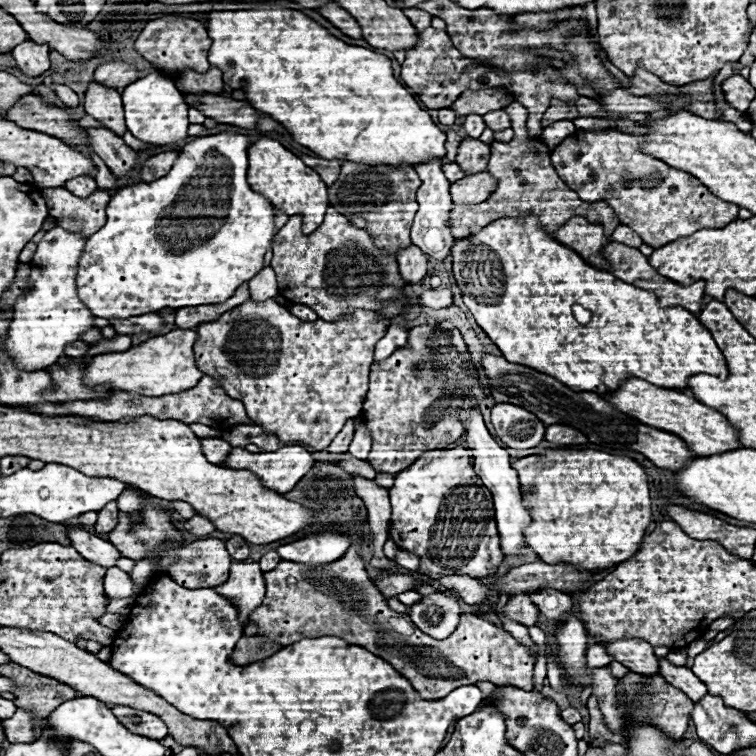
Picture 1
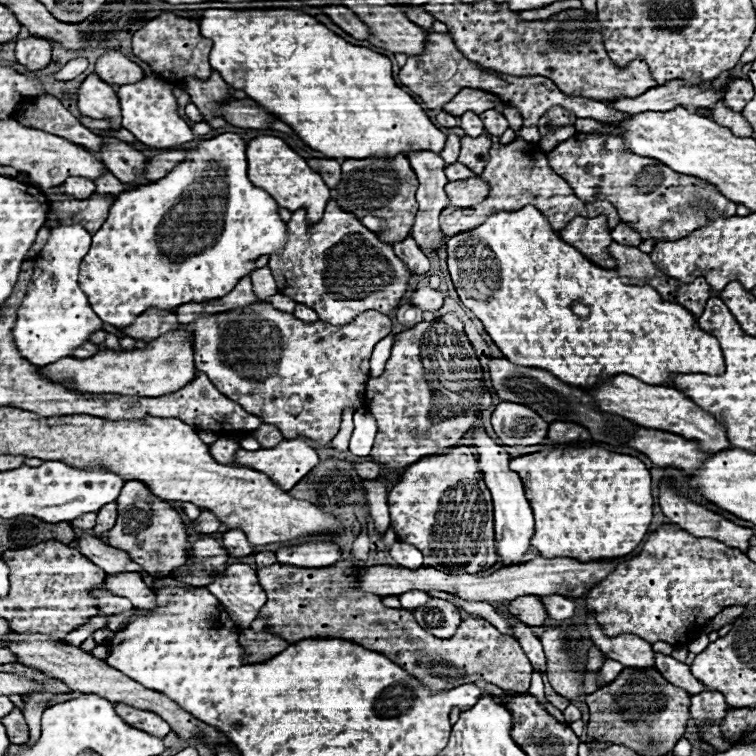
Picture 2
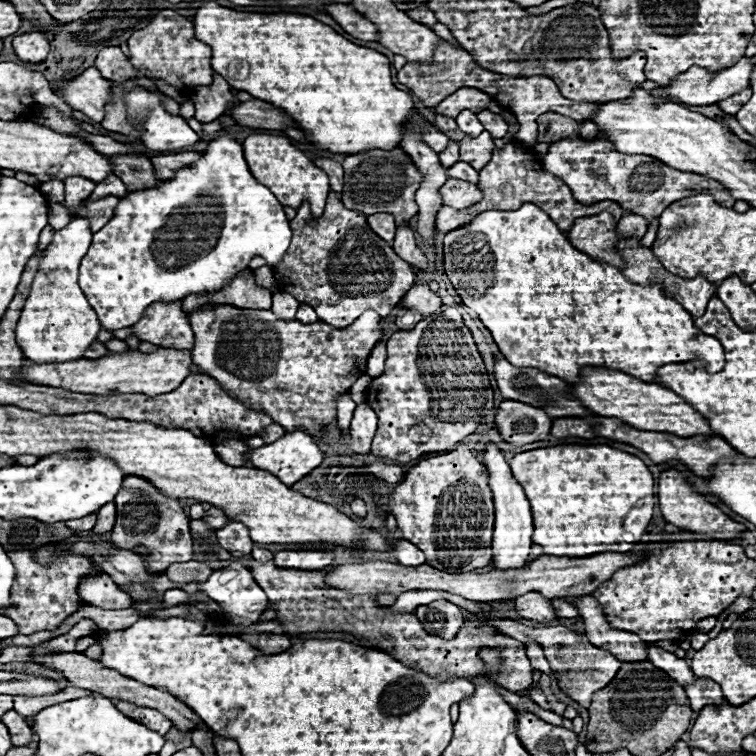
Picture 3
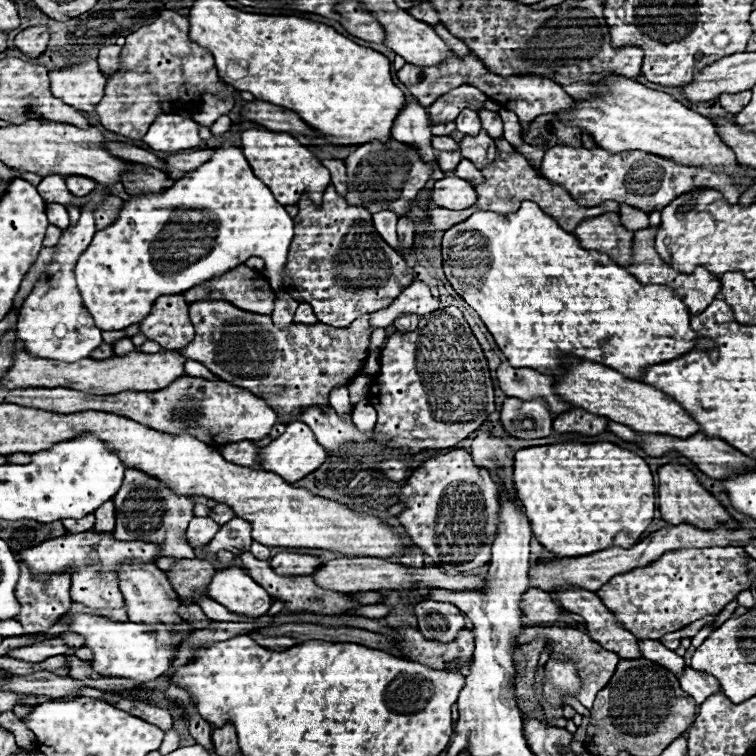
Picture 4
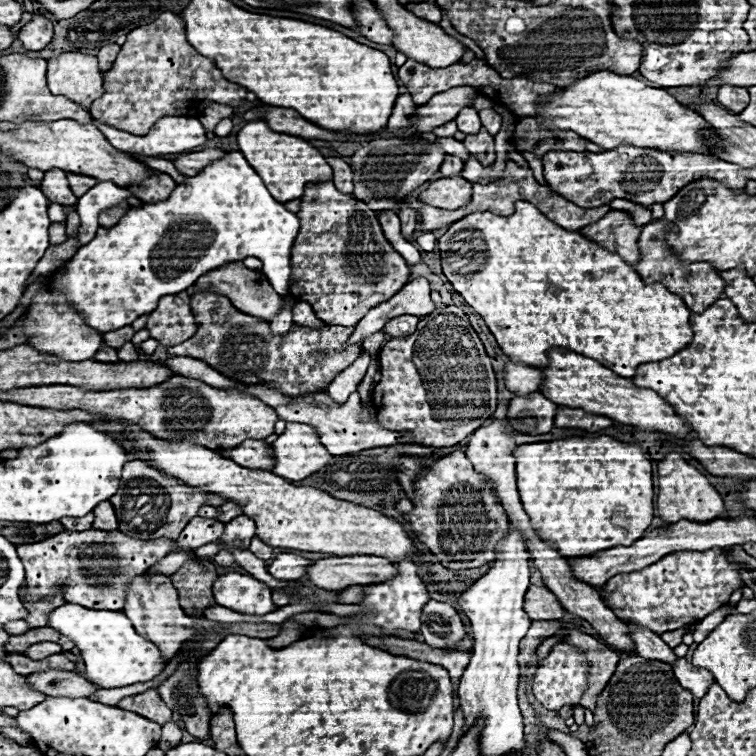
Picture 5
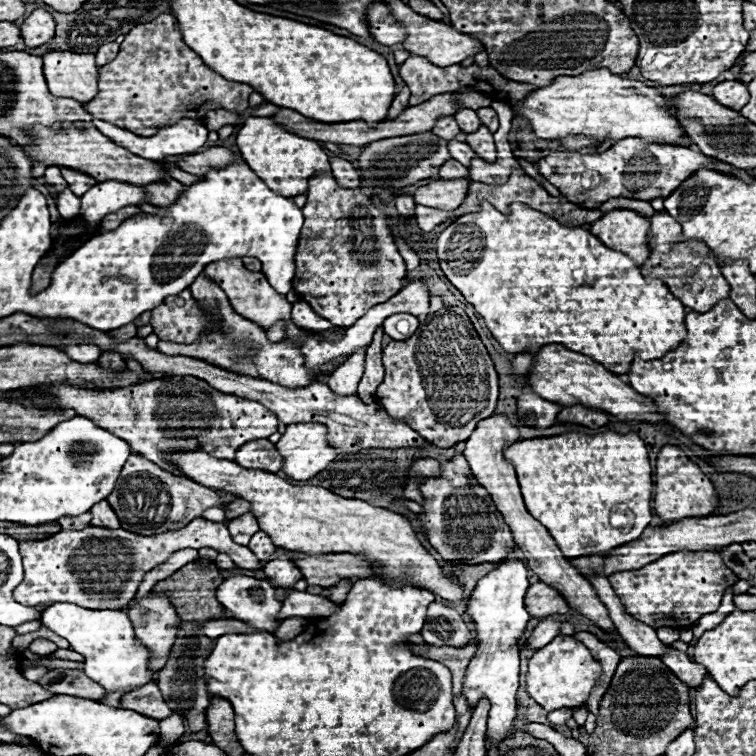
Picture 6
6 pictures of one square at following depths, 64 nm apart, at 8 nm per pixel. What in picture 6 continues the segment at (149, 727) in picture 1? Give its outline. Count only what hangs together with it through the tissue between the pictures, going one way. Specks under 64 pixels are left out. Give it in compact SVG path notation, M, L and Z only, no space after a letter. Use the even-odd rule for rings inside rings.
M150 680L150 684L144 684L128 694L122 696L122 708L128 708L128 710L136 710L144 716L150 716L154 720L162 720L166 716L170 716L170 708L168 704L164 702L160 690L158 690L158 684L154 680Z

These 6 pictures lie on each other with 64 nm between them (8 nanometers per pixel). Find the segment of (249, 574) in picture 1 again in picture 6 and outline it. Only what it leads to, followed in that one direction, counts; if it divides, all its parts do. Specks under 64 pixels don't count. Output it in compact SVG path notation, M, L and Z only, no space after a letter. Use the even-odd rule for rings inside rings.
M230 576L218 586L216 598L236 620L256 630L274 632L282 624L278 620L282 602L276 600L276 588L264 578Z

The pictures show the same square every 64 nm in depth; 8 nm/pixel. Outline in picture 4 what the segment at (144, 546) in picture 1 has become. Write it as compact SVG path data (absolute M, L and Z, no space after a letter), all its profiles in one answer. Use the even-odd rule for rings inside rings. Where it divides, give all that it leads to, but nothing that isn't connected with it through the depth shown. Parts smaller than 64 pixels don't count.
M126 468L124 482L118 494L112 498L116 506L116 528L114 536L118 540L142 540L156 542L162 546L162 556L172 556L176 560L194 556L192 546L186 542L186 528L194 516L194 498L178 496L174 490L166 488L158 478L138 472L136 468Z

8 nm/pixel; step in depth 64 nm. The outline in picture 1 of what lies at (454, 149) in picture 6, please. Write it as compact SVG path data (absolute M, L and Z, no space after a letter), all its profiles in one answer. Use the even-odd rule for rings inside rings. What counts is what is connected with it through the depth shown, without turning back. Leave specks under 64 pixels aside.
M214 10L208 14L206 32L212 38L208 62L222 70L224 82L234 90L244 90L246 100L256 110L284 124L296 142L322 158L350 160L370 166L414 166L426 158L442 158L446 154L446 134L432 122L430 114L420 108L408 88L394 78L388 56L362 46L344 44L300 10Z

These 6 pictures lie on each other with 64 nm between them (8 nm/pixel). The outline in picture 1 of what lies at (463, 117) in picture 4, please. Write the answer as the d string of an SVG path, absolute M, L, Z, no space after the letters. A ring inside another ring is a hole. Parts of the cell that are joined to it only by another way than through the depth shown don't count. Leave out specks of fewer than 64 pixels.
M466 116L466 120L464 120L464 130L466 130L466 134L468 134L470 138L480 138L480 134L482 134L484 128L486 128L486 124L484 124L482 116Z

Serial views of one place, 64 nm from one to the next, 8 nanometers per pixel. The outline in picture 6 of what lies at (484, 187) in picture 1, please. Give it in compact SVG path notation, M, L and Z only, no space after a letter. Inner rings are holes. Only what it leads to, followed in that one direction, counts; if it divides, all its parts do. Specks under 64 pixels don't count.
M434 180L426 186L420 186L414 192L414 202L428 206L428 208L438 208L438 210L448 210L452 212L458 208L468 194L468 180Z

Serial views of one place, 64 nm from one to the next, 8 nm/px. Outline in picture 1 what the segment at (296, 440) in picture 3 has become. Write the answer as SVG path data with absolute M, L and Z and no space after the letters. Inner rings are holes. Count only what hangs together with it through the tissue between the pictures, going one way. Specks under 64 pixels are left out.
M300 444L280 446L276 452L252 454L244 448L234 448L222 466L236 470L250 470L262 478L262 484L280 494L290 492L314 466L312 452Z

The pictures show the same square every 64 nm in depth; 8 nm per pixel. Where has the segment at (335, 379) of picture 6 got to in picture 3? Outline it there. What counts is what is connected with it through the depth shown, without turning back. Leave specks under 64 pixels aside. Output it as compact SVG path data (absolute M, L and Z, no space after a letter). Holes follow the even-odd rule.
M348 394L338 396L338 400L336 400L336 412L338 412L338 424L340 424L340 428L344 432L348 432L348 428L350 428L350 420L352 420L354 408L356 408L356 404L348 398Z

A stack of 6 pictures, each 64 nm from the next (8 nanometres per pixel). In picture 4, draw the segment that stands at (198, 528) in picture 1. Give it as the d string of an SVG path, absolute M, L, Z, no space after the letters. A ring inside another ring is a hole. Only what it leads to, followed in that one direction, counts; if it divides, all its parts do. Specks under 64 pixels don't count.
M216 504L216 506L212 508L212 512L210 512L210 518L216 520L216 522L222 526L222 524L226 524L230 518L234 518L234 512L232 512L228 506L224 506L224 504Z

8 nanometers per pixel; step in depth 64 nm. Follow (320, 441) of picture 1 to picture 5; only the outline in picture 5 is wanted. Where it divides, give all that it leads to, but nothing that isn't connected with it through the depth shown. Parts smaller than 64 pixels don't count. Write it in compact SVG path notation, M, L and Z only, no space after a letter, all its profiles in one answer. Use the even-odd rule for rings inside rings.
M194 292L192 310L196 316L198 332L184 344L166 348L170 356L190 356L204 360L218 372L246 384L270 384L286 396L300 396L316 390L326 390L332 378L348 368L360 354L362 344L348 346L346 340L354 328L330 328L320 330L294 326L286 336L272 336L270 326L264 320L238 312L226 296L214 292Z

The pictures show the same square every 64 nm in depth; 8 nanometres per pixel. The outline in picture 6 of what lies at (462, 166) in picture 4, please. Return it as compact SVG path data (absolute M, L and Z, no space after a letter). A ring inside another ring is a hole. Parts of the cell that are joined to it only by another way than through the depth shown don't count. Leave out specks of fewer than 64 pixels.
M474 158L470 166L470 180L486 184L504 184L512 170L522 170L516 158L498 158L496 162Z

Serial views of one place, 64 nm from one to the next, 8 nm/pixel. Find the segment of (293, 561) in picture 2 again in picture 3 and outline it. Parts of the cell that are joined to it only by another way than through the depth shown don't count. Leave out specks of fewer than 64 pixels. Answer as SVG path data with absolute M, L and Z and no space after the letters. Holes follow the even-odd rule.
M282 550L274 554L274 564L278 568L290 570L322 570L332 564L332 554L322 550L298 550L298 552Z

